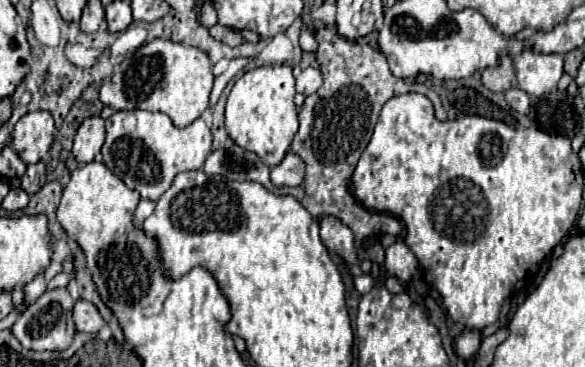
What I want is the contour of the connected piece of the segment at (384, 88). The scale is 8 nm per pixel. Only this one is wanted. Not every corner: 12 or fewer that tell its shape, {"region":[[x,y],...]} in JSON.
{"region":[[315,29],[323,85],[291,143],[307,165],[301,203],[365,237],[403,233],[349,193],[353,169],[393,95],[381,51]]}

